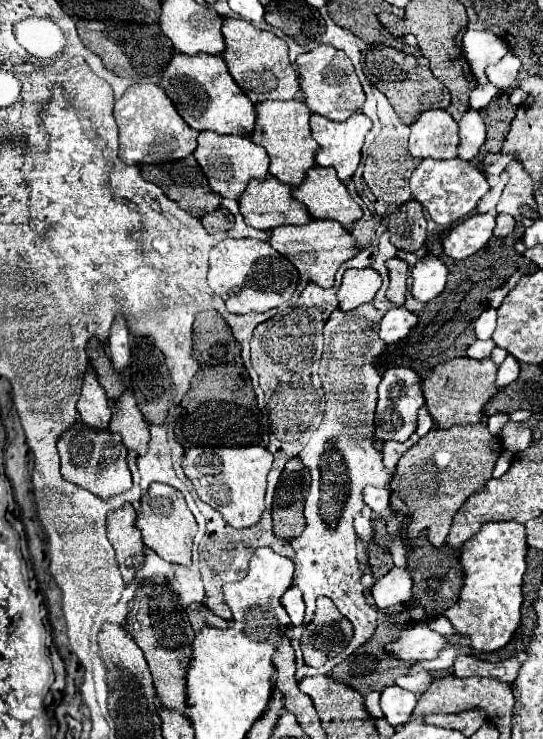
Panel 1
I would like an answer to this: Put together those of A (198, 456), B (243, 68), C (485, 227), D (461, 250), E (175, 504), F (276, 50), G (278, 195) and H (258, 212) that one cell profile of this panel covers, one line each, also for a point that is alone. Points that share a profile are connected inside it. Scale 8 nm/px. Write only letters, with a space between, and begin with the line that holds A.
A
B F
C D
E
G H

